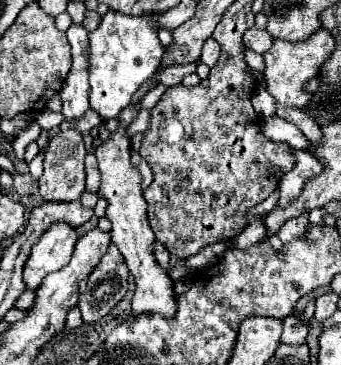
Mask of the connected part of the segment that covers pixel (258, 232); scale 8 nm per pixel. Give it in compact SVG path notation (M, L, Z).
M264 215L254 217L254 221L250 221L250 223L246 225L246 229L233 239L232 247L248 249L248 247L252 247L252 245L256 245L256 243L260 243L260 241L270 241L270 245L272 245L274 249L282 249L282 241L280 241L276 235L268 233L268 229L264 227Z

